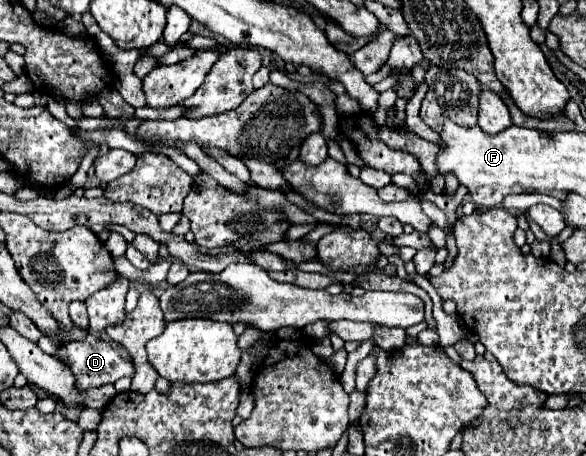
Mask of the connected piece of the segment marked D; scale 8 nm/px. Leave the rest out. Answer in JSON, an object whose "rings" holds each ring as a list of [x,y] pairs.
{"rings":[[[91,332],[79,342],[69,342],[65,346],[61,346],[57,358],[71,370],[71,374],[77,380],[77,390],[81,390],[81,392],[103,386],[103,384],[115,384],[123,376],[133,376],[133,362],[121,358],[121,354],[115,348],[111,348],[107,342],[103,342],[101,338],[97,338]]]}

